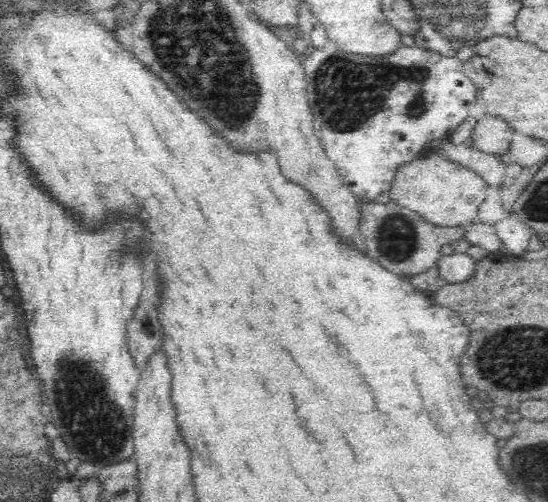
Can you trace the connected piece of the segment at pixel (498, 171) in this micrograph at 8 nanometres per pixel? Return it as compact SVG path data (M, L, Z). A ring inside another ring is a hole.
M443 139L433 144L434 153L455 162L466 169L481 174L489 187L500 187L505 180L507 164L495 158L495 155L475 149L473 146L461 143L455 145L450 140Z

